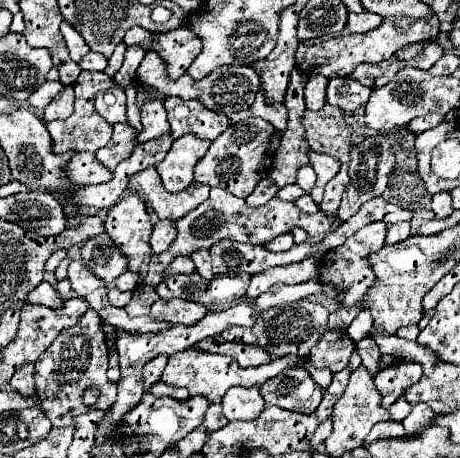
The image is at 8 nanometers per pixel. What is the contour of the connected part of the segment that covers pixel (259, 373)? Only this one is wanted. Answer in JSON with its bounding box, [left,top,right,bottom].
[161,351,297,403]

